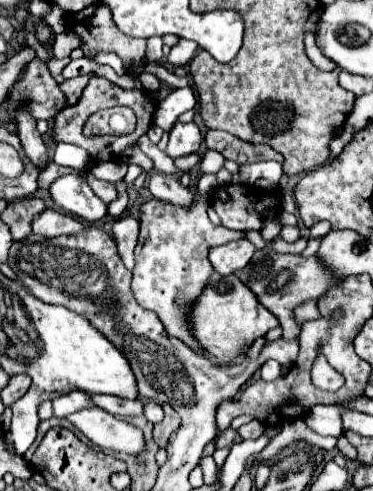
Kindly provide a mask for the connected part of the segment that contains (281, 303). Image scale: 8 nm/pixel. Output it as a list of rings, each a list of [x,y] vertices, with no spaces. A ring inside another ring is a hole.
[[[263,247],[259,251],[255,251],[251,263],[243,269],[235,273],[247,287],[251,287],[251,291],[257,295],[257,299],[261,299],[261,303],[273,311],[282,326],[282,338],[285,340],[294,340],[299,337],[300,327],[295,321],[295,307],[303,305],[305,301],[317,299],[321,295],[325,295],[329,289],[341,285],[341,277],[337,277],[333,273],[333,269],[329,265],[325,265],[325,261],[319,259],[319,255],[311,255],[311,257],[303,257],[303,255],[283,255],[273,251],[271,247]]]

